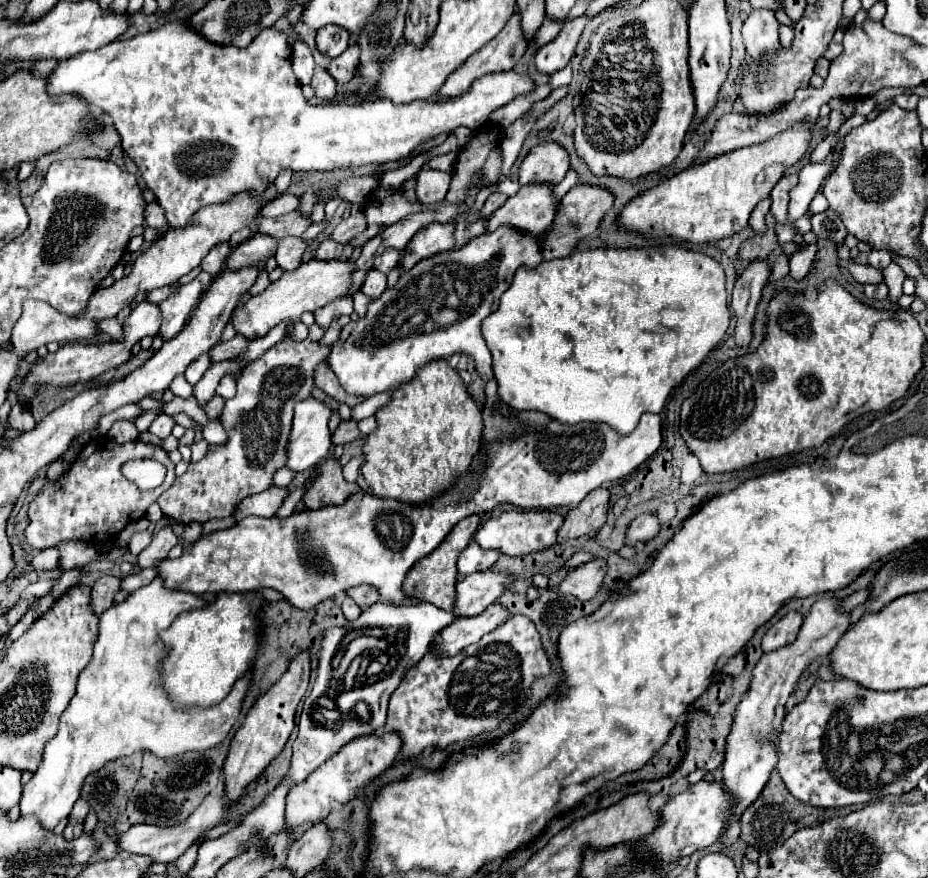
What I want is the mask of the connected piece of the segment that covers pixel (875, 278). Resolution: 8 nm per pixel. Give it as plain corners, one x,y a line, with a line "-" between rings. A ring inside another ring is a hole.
839,260
839,266
847,266
848,271
852,273
854,281
866,285
866,283
882,283
884,277
882,277
882,271
880,269
874,269
870,265
858,265
858,263
853,263
851,261

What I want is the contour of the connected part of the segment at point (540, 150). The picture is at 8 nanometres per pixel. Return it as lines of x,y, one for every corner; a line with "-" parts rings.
548,141
548,143
542,143
542,145
536,145
528,155
526,159
522,161
520,165
520,173
518,173
518,183
520,185
558,185
566,173
570,169
570,163
568,163
568,153
566,149
560,149
558,143
554,141

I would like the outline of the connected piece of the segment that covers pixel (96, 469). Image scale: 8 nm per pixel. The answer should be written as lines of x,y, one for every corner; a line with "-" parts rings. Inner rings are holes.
92,439
84,445
72,467
54,483
48,483
36,499
30,503
30,525
26,529
26,545
30,549
56,547
58,541
86,541
104,543
114,541
118,533
132,521
146,515
146,509
174,483
174,463
170,463
166,451
160,445
150,445
140,439
130,443
114,443
112,439
-
128,459
156,459
166,465
166,481
154,491
140,491
128,481
120,465

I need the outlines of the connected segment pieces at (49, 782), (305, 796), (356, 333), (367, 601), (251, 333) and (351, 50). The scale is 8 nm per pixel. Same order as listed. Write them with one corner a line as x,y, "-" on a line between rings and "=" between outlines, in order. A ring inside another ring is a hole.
154,577
152,583
136,589
124,603
112,605
102,613
94,655
86,669
82,669
76,695
60,717
60,731
46,745
38,771
22,789
22,815
36,815
42,825
54,829
60,819
70,815
72,805
80,797
84,779
106,763
122,755
132,755
134,751
176,757
186,751
210,749
226,739
252,687
252,673
238,679
220,703
206,709
178,709
160,685
160,663
166,653
158,641
158,633
168,629
182,611
200,609
204,605
206,601
202,597
170,589
162,577
=
396,731
384,733
384,735
362,735
352,741
348,741
338,753
334,753
324,765
320,765
306,781
294,785
286,797
286,823
296,835
300,835
308,825
322,821
330,813
330,801
336,799
338,803
348,803
354,799
356,791
368,783
372,777
380,775
384,769
388,769
396,755
402,749
402,739
=
498,227
494,233
484,233
458,251
438,253
414,265
406,277
400,277
394,289
386,289
368,307
364,319
350,321
340,339
332,345
328,357
330,369
348,393
372,397
382,391
392,391
400,383
410,381
418,367
430,359
464,353
474,359
484,381
492,377
492,355
482,337
482,321
498,307
500,295
510,287
518,267
536,269
542,263
538,257
538,237
524,237
510,227
-
470,285
466,297
454,289
454,307
446,307
450,295
444,287
=
358,585
354,589
348,589
346,595
350,595
360,605
360,609
366,609
378,601
378,589
372,585
=
310,259
304,261
296,271
288,273
284,271
282,277
274,283
270,283
266,287
266,291
262,291
256,297
250,297
248,301
240,303
234,309
234,317
232,317
232,325
234,331
242,337
246,337
248,341
264,337
274,325
286,321
286,319
294,319
298,321
302,313
314,313
316,309
324,307
326,303
344,297
346,295
346,285
350,285
350,269
354,269
354,263
350,261
318,261
318,259
=
350,45
340,57
336,57
336,59
332,59
330,61
330,65
328,65
328,73
332,75
332,79
338,83
338,85
344,85
344,83
348,83
352,77
354,77
354,73
356,73
356,63
358,63
358,45

